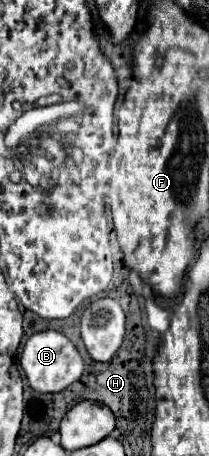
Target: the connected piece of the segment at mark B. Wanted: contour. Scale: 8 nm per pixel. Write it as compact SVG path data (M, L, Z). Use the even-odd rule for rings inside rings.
M48 329L48 331L40 331L40 333L32 335L26 341L24 351L20 355L20 367L24 369L28 383L34 391L38 391L38 393L60 393L66 387L70 387L74 381L80 379L80 375L84 371L84 361L68 337L64 337L58 331Z

